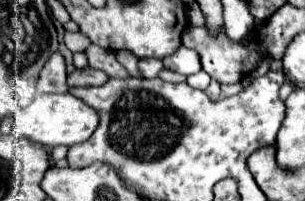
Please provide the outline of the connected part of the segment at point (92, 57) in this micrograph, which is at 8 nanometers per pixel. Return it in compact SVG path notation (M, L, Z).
M89 45L85 49L87 53L87 59L89 59L89 65L91 67L97 67L101 71L105 71L107 75L115 75L115 77L127 77L127 71L125 67L121 67L115 59L115 53L113 51L107 51L107 49L101 49L97 45Z

